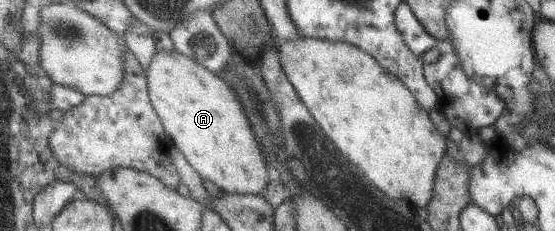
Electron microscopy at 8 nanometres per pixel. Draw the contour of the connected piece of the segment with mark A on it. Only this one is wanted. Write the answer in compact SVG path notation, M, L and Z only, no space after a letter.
M158 49L146 69L149 94L172 143L200 177L231 194L262 194L270 177L255 131L229 83L175 49Z

